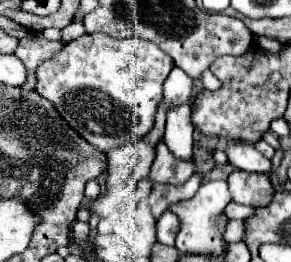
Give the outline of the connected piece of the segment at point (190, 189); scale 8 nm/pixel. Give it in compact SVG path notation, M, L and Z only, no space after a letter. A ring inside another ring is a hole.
M195 173L183 185L153 185L153 191L149 195L149 205L151 205L153 217L157 219L163 211L167 211L167 207L171 203L191 199L197 193L201 181L203 181L201 173Z

